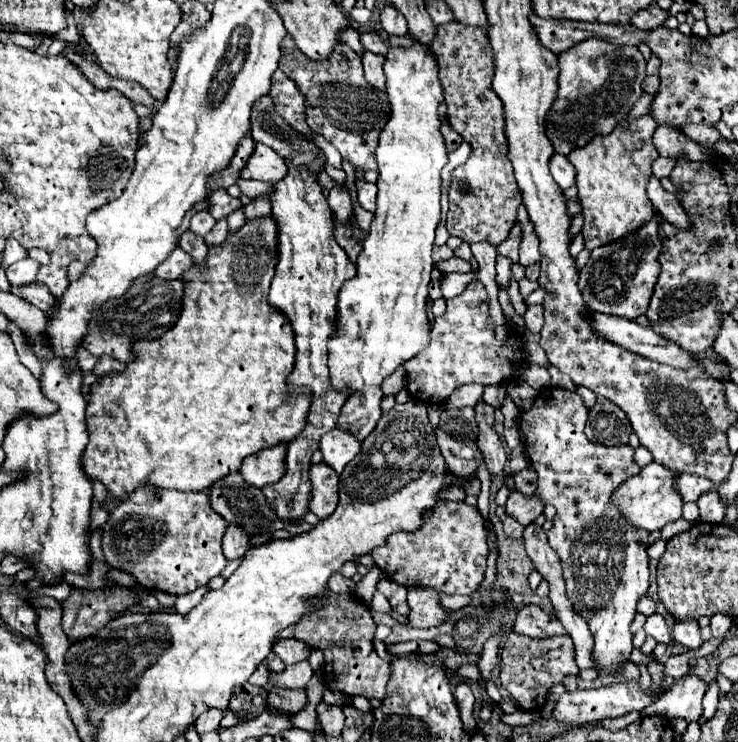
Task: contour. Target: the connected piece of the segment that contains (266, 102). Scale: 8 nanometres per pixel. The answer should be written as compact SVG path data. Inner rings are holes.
M262 96L252 106L252 136L256 142L262 142L270 148L274 148L282 158L292 156L292 164L308 164L316 152L312 152L310 144L304 144L288 124L284 124L282 116L276 114L272 98Z

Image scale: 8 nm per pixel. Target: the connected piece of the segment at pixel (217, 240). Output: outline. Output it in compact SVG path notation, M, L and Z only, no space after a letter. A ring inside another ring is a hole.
M218 220L216 226L212 228L212 232L208 232L208 236L204 236L204 240L208 246L218 246L226 240L226 236L228 236L228 224L226 224L226 220Z

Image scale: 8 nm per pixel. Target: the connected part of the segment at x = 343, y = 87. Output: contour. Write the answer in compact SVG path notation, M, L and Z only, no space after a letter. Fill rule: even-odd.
M290 36L284 38L280 70L284 70L306 98L306 122L308 126L322 134L334 148L350 160L358 170L376 170L376 144L378 134L388 122L388 96L372 88L362 74L360 56L346 44L338 44L336 52L328 60L308 60Z

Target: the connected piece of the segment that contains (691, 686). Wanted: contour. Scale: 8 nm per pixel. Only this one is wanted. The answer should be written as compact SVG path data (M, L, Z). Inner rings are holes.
M686 674L678 682L674 682L664 694L660 694L654 700L654 704L644 708L640 714L642 716L660 714L668 720L674 718L684 718L688 722L698 720L702 714L704 692L706 692L706 682L694 674Z

